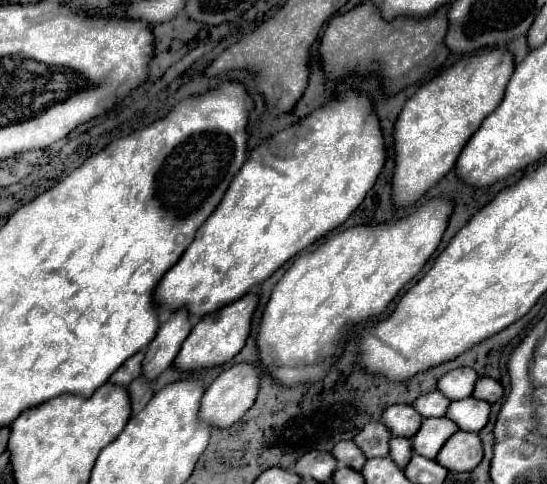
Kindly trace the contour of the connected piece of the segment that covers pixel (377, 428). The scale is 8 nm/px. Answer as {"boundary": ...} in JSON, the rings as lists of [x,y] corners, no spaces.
{"boundary":[[[368,423],[356,437],[354,443],[364,451],[368,459],[390,455],[390,429],[384,423]]]}

